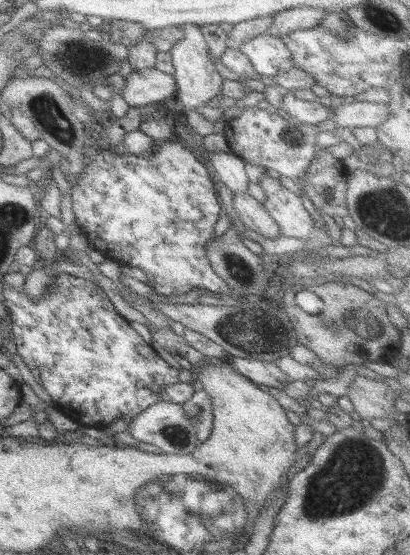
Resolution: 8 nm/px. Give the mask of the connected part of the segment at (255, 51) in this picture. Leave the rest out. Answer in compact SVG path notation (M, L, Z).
M265 33L247 39L238 51L245 55L254 73L263 77L273 77L293 68L291 57L281 39Z

